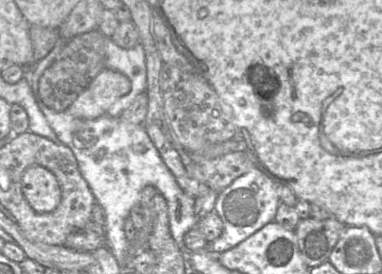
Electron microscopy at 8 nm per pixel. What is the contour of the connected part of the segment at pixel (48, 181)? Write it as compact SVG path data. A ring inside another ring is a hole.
M32 165L24 171L22 192L30 206L39 213L54 211L61 201L61 189L56 176L39 165Z

